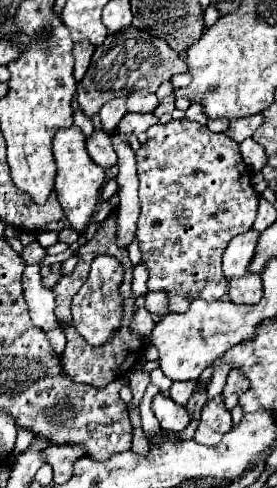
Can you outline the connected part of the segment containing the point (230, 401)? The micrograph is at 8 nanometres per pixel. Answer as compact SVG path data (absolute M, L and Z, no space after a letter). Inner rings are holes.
M231 370L229 376L227 376L227 382L225 382L225 388L221 392L223 396L223 402L227 406L227 410L233 410L237 406L237 398L249 388L249 382L241 376L239 370Z

